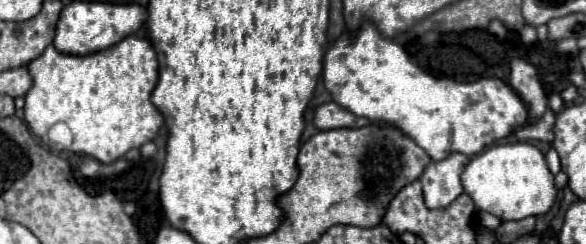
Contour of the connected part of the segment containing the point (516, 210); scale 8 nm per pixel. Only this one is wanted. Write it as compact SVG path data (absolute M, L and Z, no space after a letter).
M509 141L489 147L487 151L469 159L461 173L463 191L473 199L475 207L497 215L501 221L519 221L529 215L541 215L551 209L557 197L553 175L547 167L545 155L521 141Z

